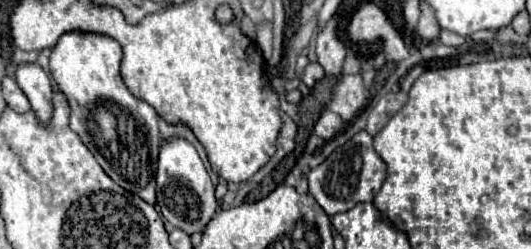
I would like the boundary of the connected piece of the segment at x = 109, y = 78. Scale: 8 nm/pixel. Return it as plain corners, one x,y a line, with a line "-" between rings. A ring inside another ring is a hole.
67,32
59,38
51,54
51,76
57,82
59,90
67,96
71,106
69,126
79,134
83,144
93,152
105,174
115,180
127,192
137,194
149,204
155,204
155,174
157,174
157,156
159,156
159,128
157,112
147,102
135,98
121,80
119,64
123,52
121,46
101,34
85,32
-
101,114
111,114
117,120
117,140
101,142
99,118

